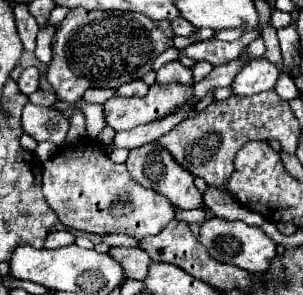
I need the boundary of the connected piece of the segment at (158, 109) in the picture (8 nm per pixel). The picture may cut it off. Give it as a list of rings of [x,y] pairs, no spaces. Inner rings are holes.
[[[153,84],[145,98],[117,96],[107,100],[103,104],[105,124],[111,126],[113,130],[129,130],[177,110],[179,106],[187,104],[189,98],[191,98],[191,86]]]

